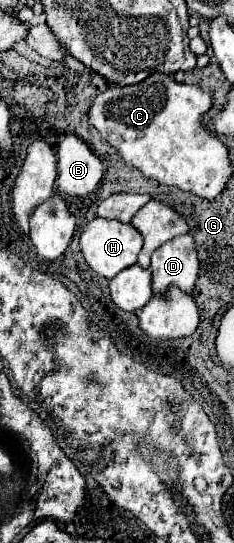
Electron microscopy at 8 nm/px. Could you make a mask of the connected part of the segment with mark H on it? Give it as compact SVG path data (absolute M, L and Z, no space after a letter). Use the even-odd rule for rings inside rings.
M96 217L84 227L80 235L80 251L84 253L86 263L92 267L92 271L96 271L100 277L106 279L112 279L126 267L132 267L136 263L140 249L142 249L142 235L132 225L124 225L114 219Z

